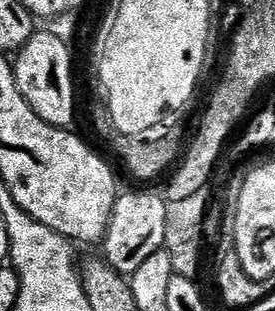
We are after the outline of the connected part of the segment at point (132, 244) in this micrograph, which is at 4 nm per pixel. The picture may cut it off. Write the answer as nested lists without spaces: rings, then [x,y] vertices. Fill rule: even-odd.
[[[131,190],[128,194],[120,193],[116,197],[111,224],[101,243],[101,254],[118,274],[130,276],[137,272],[137,268],[141,268],[142,262],[153,256],[153,252],[166,247],[167,204],[162,193],[150,194],[147,190]]]

